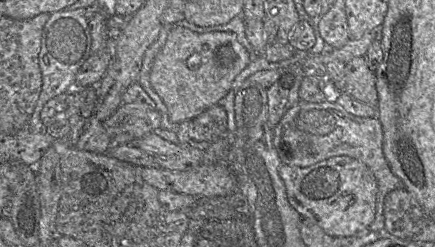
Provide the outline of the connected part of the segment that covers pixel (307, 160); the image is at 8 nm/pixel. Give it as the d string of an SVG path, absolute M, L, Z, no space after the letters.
M298 100L273 129L273 146L282 164L307 167L334 156L346 155L365 164L377 180L378 191L373 221L367 231L384 230L383 203L392 190L403 186L383 154L383 129L377 117L363 118L348 113L336 102Z

